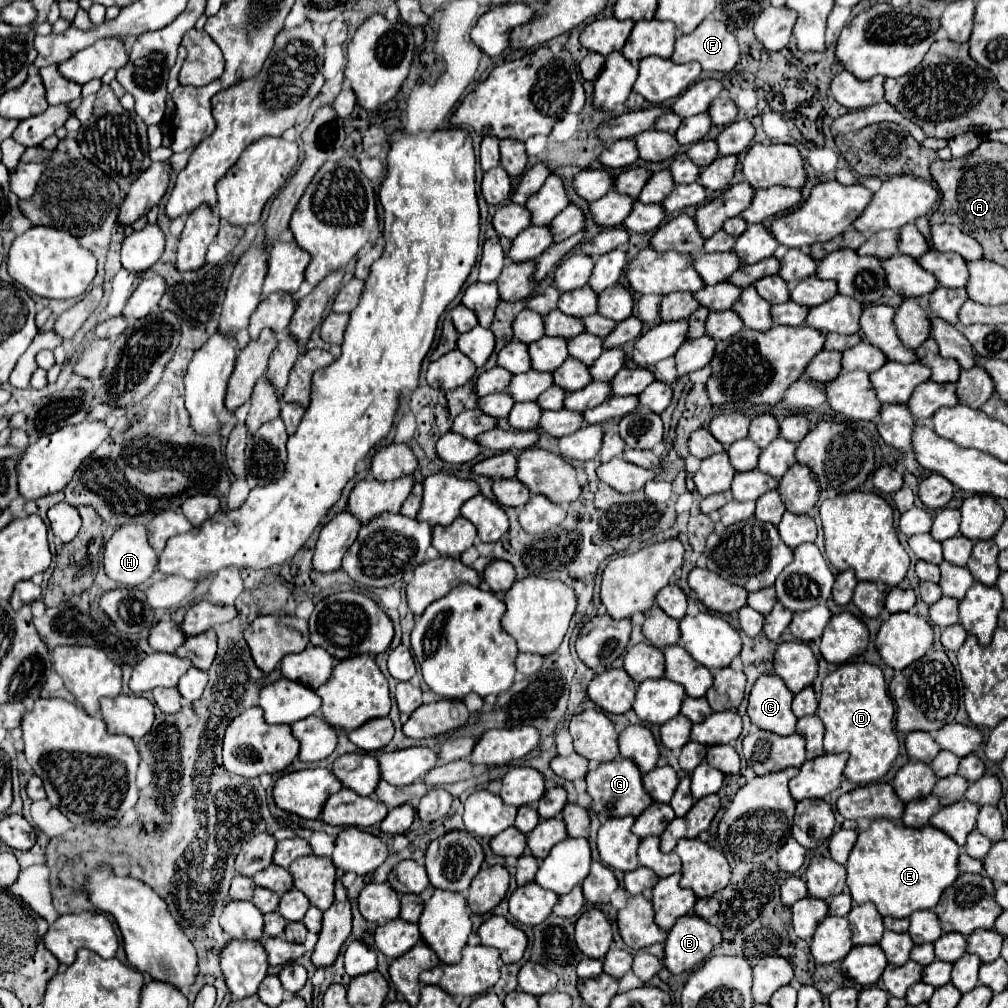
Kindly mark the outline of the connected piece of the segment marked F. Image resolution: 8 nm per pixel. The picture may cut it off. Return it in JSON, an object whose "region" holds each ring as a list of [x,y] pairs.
{"region":[[[705,18],[691,34],[677,38],[671,60],[675,64],[697,60],[703,70],[731,72],[739,62],[739,44],[725,24]]]}

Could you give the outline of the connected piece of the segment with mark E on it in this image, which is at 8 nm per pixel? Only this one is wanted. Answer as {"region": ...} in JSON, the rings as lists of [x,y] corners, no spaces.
{"region":[[[877,818],[865,832],[859,834],[847,868],[847,888],[857,904],[867,900],[877,906],[881,916],[907,918],[915,910],[933,908],[943,890],[957,880],[959,846],[943,830],[927,824],[923,828],[909,828],[887,818]]]}

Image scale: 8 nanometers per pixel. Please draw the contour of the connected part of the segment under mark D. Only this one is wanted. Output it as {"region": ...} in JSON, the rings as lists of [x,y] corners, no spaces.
{"region":[[[855,662],[855,664],[843,664],[835,672],[831,672],[823,680],[823,690],[821,690],[821,700],[819,700],[819,710],[817,716],[823,720],[827,732],[825,732],[825,752],[829,754],[839,754],[847,752],[849,760],[845,766],[845,776],[849,782],[865,786],[871,782],[881,780],[891,764],[895,762],[899,754],[899,740],[895,736],[894,717],[895,704],[891,700],[883,672],[879,666],[873,666],[869,662]]]}

